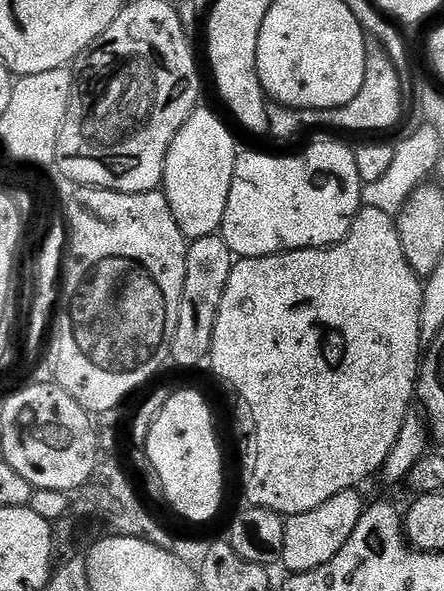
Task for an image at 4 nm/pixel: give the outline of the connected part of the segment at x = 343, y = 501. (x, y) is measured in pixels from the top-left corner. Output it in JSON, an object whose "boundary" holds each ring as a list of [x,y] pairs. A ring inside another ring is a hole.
{"boundary":[[[350,488],[329,502],[321,502],[317,510],[309,510],[305,514],[286,517],[285,546],[281,557],[282,567],[288,568],[288,573],[308,572],[325,566],[325,562],[333,562],[337,553],[349,538],[353,538],[353,530],[357,530],[357,522],[361,522],[365,511],[362,491]]]}

